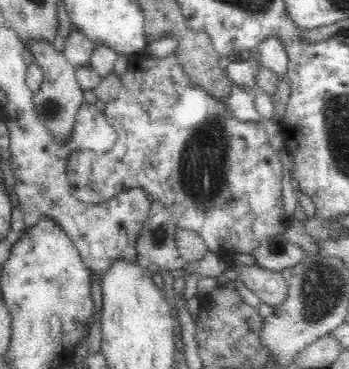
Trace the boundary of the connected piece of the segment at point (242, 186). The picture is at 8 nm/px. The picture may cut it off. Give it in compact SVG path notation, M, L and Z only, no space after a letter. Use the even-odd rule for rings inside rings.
M174 52L166 58L152 57L147 53L129 55L128 68L119 77L121 78L120 90L114 100L108 102L103 110L106 120L110 123L110 126L114 127L118 138L114 146L105 153L82 156L82 150L76 148L70 151L65 164L65 172L72 196L82 203L101 203L124 190L128 190L128 188L143 188L148 196L160 201L164 207L169 208L174 213L177 228L194 231L204 239L209 251L227 256L232 253L253 256L253 252L265 238L272 236L272 234L284 233L288 225L284 212L284 201L282 200L284 168L282 162L278 159L277 150L272 148L272 145L268 142L268 133L266 133L266 127L262 122L244 122L234 118L232 110L228 108L224 100L214 98L192 82L192 79L184 72Z

